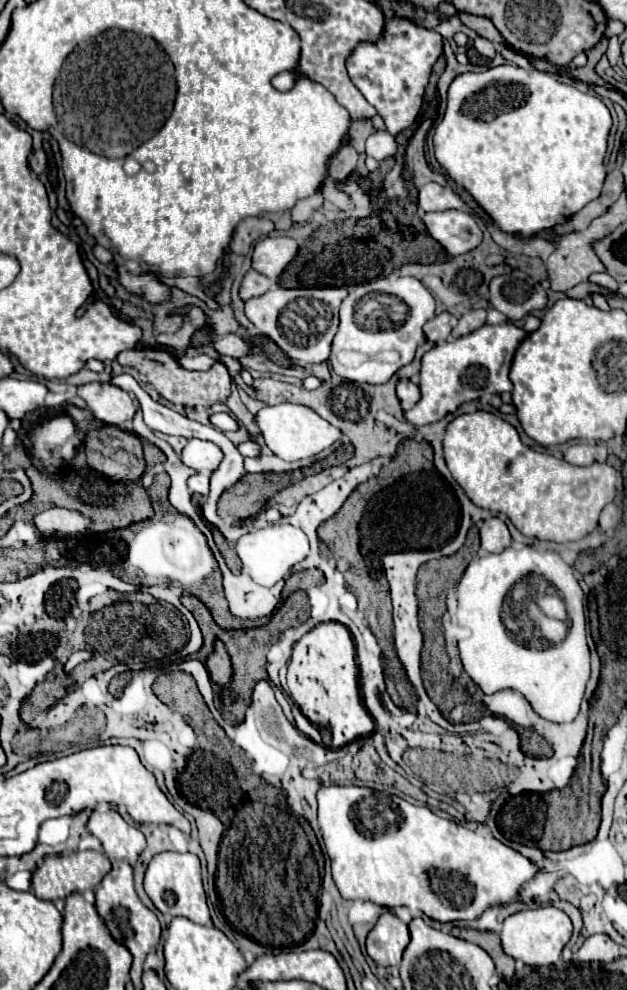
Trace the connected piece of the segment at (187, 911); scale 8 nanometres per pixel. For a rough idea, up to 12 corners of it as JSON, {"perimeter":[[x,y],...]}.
{"perimeter":[[161,852],[145,892],[161,914],[211,924],[201,864]]}

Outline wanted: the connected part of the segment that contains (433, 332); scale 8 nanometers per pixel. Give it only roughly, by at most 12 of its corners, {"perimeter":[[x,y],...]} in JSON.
{"perimeter":[[441,312],[423,326],[431,344],[447,340],[453,318]]}

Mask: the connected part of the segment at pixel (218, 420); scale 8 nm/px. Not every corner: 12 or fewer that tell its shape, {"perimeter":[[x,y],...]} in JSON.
{"perimeter":[[211,414],[209,420],[221,432],[239,428],[229,414]]}

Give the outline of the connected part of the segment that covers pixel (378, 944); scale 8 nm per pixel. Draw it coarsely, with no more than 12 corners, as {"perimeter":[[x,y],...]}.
{"perimeter":[[395,914],[379,916],[366,951],[379,966],[397,966],[409,928]]}

